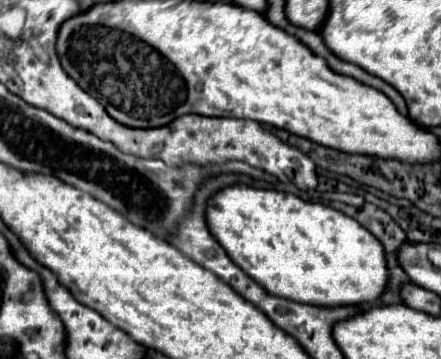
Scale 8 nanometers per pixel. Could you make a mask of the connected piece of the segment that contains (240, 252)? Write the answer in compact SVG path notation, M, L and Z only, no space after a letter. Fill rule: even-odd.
M227 186L211 198L207 224L213 228L217 240L221 240L221 246L229 252L229 258L253 276L253 280L257 280L257 284L267 292L281 298L323 308L357 306L379 300L389 284L383 244L367 228L339 210L315 202L303 202L295 194L257 190L251 186Z

